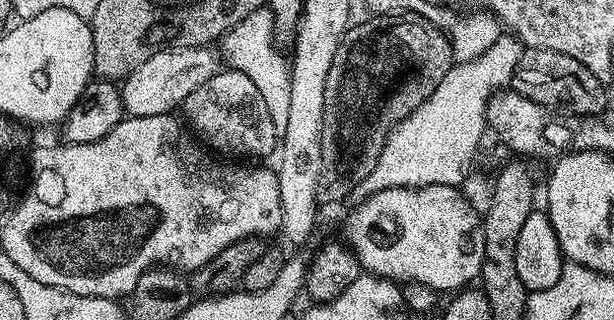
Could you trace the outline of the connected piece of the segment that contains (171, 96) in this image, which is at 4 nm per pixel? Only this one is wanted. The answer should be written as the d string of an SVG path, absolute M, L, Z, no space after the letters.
M174 46L171 50L161 50L156 52L156 56L144 60L144 64L140 64L140 68L136 68L136 72L129 74L121 83L122 103L126 114L131 118L139 118L140 116L160 116L177 111L177 106L179 109L188 95L196 92L196 88L205 86L208 80L212 80L219 73L219 55L217 53L214 55L212 51L210 46Z

